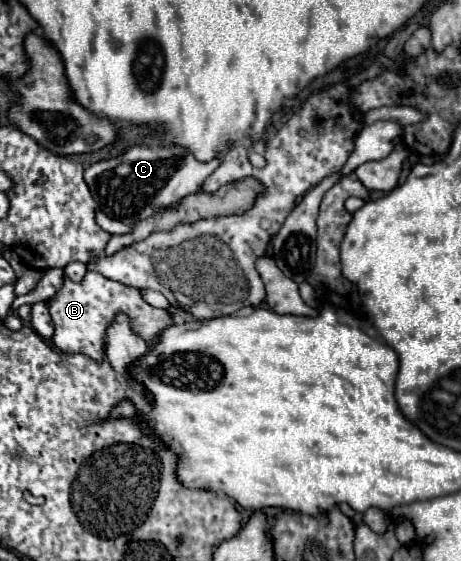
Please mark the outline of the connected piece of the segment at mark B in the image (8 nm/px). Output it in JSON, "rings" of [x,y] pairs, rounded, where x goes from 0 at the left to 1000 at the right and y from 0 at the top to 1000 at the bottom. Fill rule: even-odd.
{"rings":[[[193,483],[180,504],[158,504],[154,497],[141,497],[124,526],[102,537],[102,547],[115,565],[115,579],[119,579],[119,597],[115,597],[119,619],[137,629],[189,633],[202,643],[219,643],[228,636],[228,590],[249,572],[254,558],[271,558],[280,572],[289,572],[289,594],[315,604],[323,619],[341,615],[349,594],[367,579],[375,579],[371,558],[358,551],[328,547],[310,533],[302,515],[236,501],[206,483]]]}

